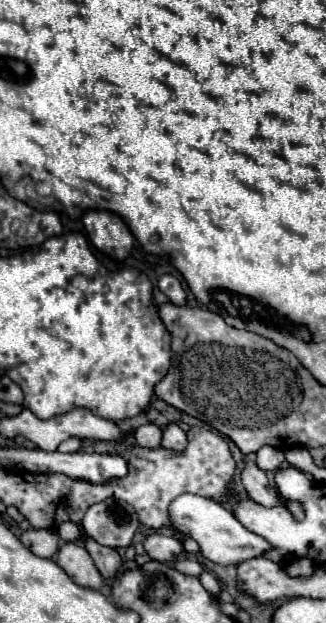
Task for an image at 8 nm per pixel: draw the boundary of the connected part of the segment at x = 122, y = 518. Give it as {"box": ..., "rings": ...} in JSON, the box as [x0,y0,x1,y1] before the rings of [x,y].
{"box":[82,498,138,548],"rings":[[[112,498],[90,506],[82,518],[84,534],[110,548],[130,546],[138,526],[136,510],[130,504]]]}

